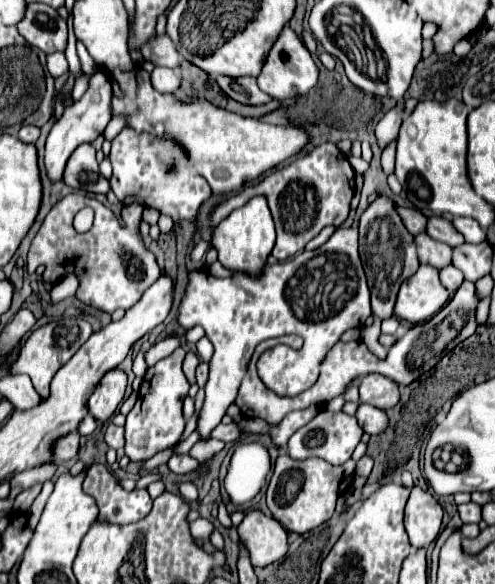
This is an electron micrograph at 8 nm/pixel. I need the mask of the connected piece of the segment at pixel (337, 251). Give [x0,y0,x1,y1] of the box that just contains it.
[178,227,372,439]

